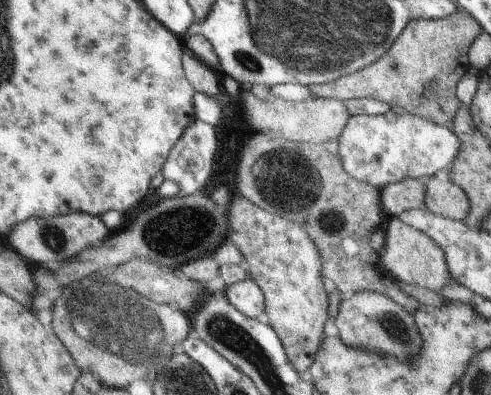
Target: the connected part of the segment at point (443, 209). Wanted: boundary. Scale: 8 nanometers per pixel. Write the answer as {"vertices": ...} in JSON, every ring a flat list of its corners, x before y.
{"vertices":[[435,176,427,183,427,209,438,216,465,221,470,212,468,195,451,179,442,181]]}

